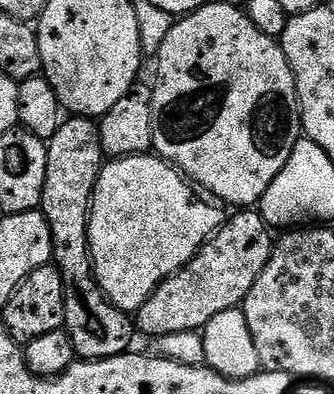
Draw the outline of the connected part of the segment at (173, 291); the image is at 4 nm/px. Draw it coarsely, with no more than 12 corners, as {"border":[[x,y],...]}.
{"border":[[243,208],[137,311],[137,330],[202,331],[242,307],[272,227]]}

